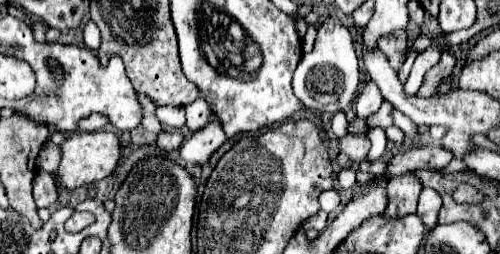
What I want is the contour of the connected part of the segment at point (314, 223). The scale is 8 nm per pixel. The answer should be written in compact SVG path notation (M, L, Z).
M318 211L314 217L310 217L310 219L306 219L306 221L302 223L302 229L304 229L304 231L308 231L308 229L322 231L322 229L326 227L326 221L328 221L328 213L324 213L324 211Z

